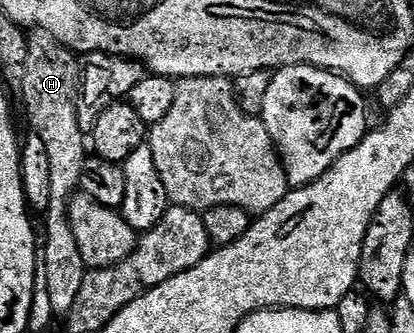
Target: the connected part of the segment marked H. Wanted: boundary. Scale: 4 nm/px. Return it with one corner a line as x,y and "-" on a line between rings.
34,32
29,35
26,47
28,60
24,64
24,80
20,83
22,90
22,106
26,109
26,118
30,121
29,129
40,136
45,151
48,152
49,179
51,180
52,200
44,211
46,227
40,230
40,261
45,267
45,283
51,300
51,312
54,316
65,316
72,312
72,304
76,304
76,296
84,284
87,267
84,256
80,256
80,248
76,245
76,236
72,236
72,226
68,220
70,199
78,190
80,168
88,157
88,142
78,124
78,92
80,89
80,58
67,46
62,46
50,34

